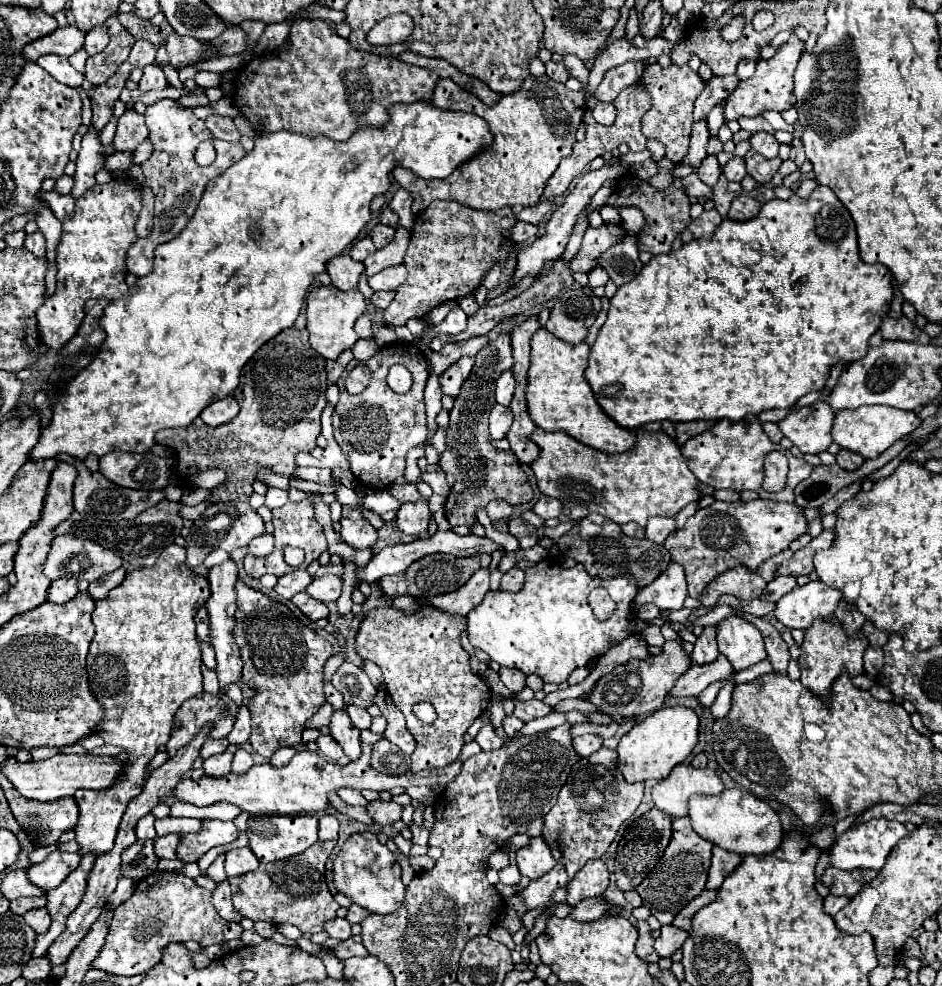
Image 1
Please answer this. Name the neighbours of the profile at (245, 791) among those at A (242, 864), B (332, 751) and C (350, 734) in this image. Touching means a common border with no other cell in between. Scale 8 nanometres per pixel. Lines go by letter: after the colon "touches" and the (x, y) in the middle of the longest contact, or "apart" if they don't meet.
A: apart
B: touches (326, 758)
C: touches (361, 747)

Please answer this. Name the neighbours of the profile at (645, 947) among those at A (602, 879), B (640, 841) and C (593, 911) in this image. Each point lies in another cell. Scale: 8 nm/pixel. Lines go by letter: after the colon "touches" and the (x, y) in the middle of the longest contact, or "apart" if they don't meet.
A: apart
B: apart
C: apart

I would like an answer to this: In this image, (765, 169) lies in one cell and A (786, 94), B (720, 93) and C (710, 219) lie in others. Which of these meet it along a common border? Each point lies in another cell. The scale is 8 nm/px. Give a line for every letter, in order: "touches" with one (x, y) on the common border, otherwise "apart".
A: apart
B: apart
C: apart

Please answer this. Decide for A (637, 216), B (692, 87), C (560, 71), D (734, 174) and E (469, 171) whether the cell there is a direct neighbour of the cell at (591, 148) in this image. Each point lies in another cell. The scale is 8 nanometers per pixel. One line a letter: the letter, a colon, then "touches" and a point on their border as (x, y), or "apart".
A: apart
B: touches (647, 111)
C: apart
D: apart
E: touches (556, 169)

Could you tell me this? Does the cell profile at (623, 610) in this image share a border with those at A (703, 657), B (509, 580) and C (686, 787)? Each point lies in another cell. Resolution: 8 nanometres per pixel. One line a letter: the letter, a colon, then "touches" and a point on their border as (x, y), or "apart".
A: apart
B: touches (518, 590)
C: apart

